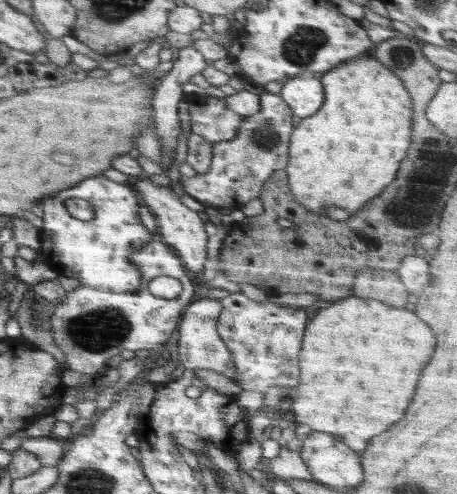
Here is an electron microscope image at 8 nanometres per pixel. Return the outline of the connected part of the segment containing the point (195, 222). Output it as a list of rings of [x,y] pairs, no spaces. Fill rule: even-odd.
[[[142,174],[136,177],[133,187],[155,216],[160,240],[176,253],[191,278],[202,278],[203,267],[207,263],[207,232],[205,232],[205,225],[199,213],[185,206],[170,187],[153,185],[149,175]]]

